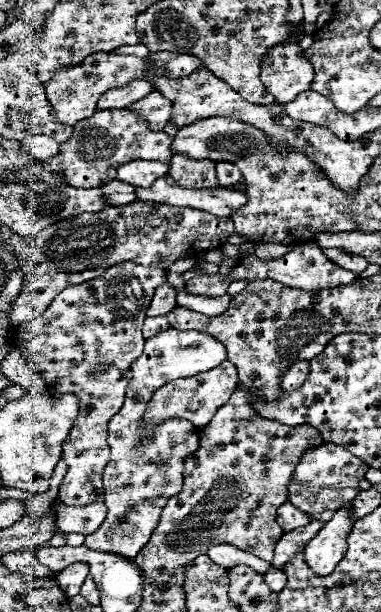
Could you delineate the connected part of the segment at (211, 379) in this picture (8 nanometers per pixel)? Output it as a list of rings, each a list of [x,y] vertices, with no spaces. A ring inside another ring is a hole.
[[[225,360],[219,366],[215,366],[213,370],[189,376],[189,378],[179,378],[179,380],[171,380],[167,382],[167,386],[161,386],[147,408],[145,414],[145,428],[147,428],[147,436],[153,436],[153,426],[165,421],[165,418],[185,418],[191,420],[195,428],[203,430],[211,418],[215,416],[215,412],[229,400],[233,388],[237,382],[237,368],[233,366],[233,362]]]

